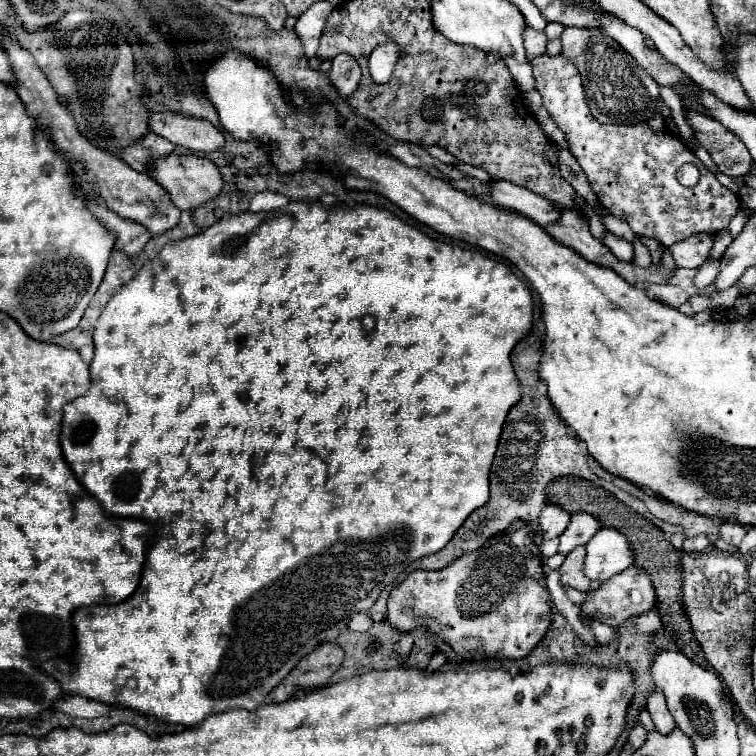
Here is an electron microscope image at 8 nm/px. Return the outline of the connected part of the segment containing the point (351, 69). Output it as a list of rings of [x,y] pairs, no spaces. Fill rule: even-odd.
[[[339,54],[333,58],[333,68],[329,76],[331,76],[331,84],[337,88],[341,96],[351,96],[359,86],[361,68],[357,60],[353,60],[353,56]]]

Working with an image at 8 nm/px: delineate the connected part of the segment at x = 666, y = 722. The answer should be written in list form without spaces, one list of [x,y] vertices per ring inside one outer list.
[[[655,688],[655,692],[649,692],[647,696],[647,710],[655,722],[655,728],[665,734],[665,732],[671,732],[675,728],[675,720],[667,708],[667,700],[665,700],[665,694],[661,690]]]

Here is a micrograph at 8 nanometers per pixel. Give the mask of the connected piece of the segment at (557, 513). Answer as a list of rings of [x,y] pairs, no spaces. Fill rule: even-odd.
[[[547,504],[541,514],[539,514],[539,530],[541,530],[541,538],[543,540],[551,540],[557,538],[569,524],[569,512],[565,512],[563,508],[555,506],[555,504]]]

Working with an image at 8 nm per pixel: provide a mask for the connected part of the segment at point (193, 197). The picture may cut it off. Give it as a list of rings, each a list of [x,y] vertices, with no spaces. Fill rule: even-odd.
[[[169,154],[163,156],[159,160],[155,160],[155,164],[151,166],[151,176],[165,186],[165,190],[169,192],[173,204],[179,210],[197,210],[199,206],[203,206],[205,202],[213,200],[219,196],[219,192],[223,190],[223,178],[219,174],[219,168],[203,156],[179,156],[179,154]]]

